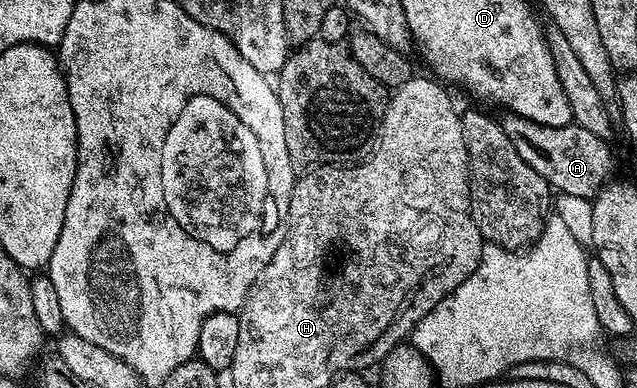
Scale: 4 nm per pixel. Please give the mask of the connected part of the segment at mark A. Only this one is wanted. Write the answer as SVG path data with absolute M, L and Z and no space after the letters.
M506 113L503 116L500 119L502 128L520 157L524 158L540 177L544 177L555 192L560 191L570 197L589 200L611 178L614 159L608 147L610 145L607 140L589 132L583 126L575 123L568 126L544 126L519 115Z

